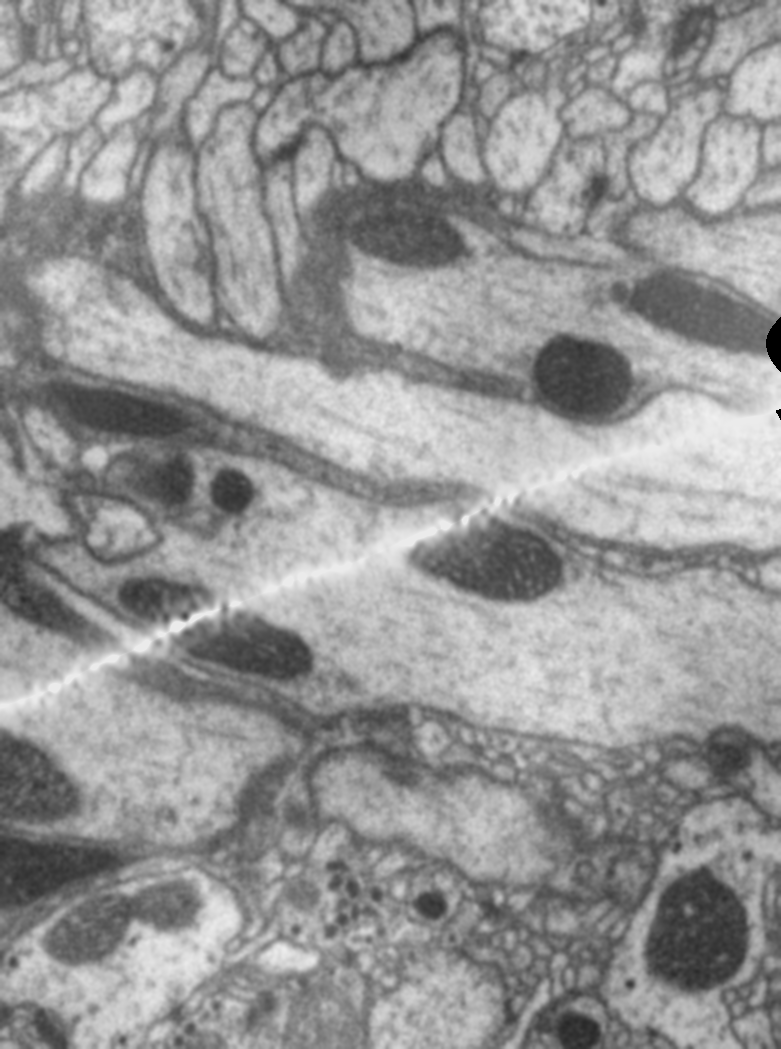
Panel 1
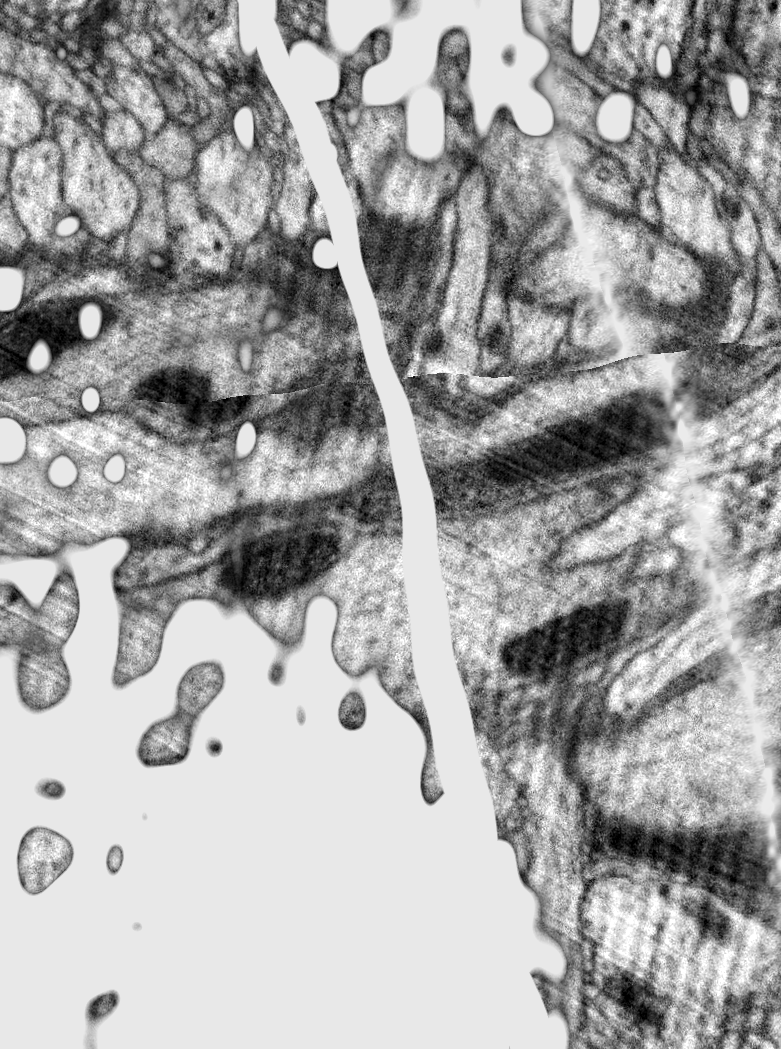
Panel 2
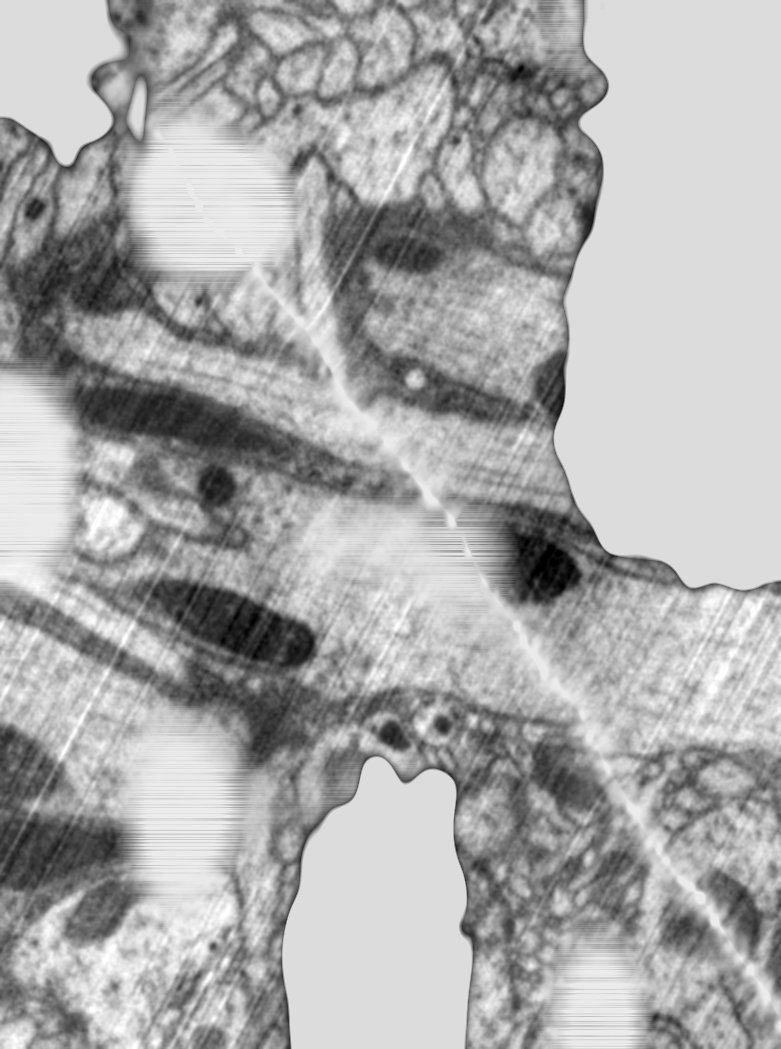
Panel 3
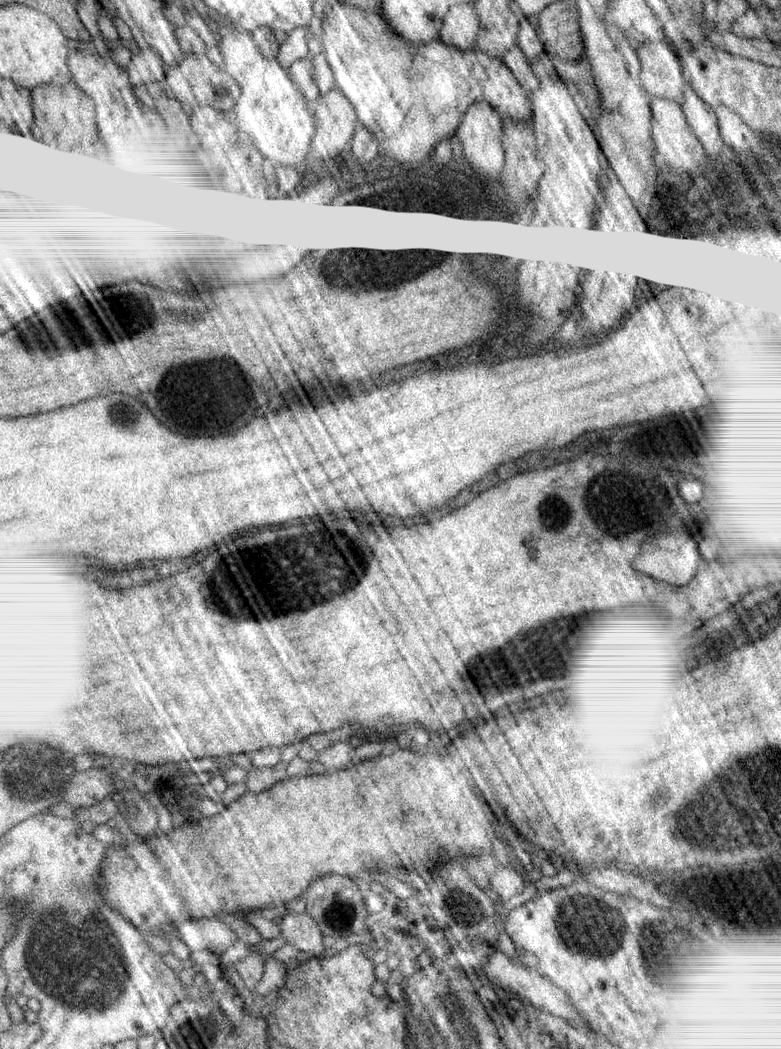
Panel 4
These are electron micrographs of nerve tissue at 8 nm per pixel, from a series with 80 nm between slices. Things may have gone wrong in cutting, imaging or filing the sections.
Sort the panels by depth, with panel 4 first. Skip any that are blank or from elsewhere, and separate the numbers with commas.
4, 1, 3, 2

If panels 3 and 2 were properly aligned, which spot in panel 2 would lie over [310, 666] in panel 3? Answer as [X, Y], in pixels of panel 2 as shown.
[503, 680]

